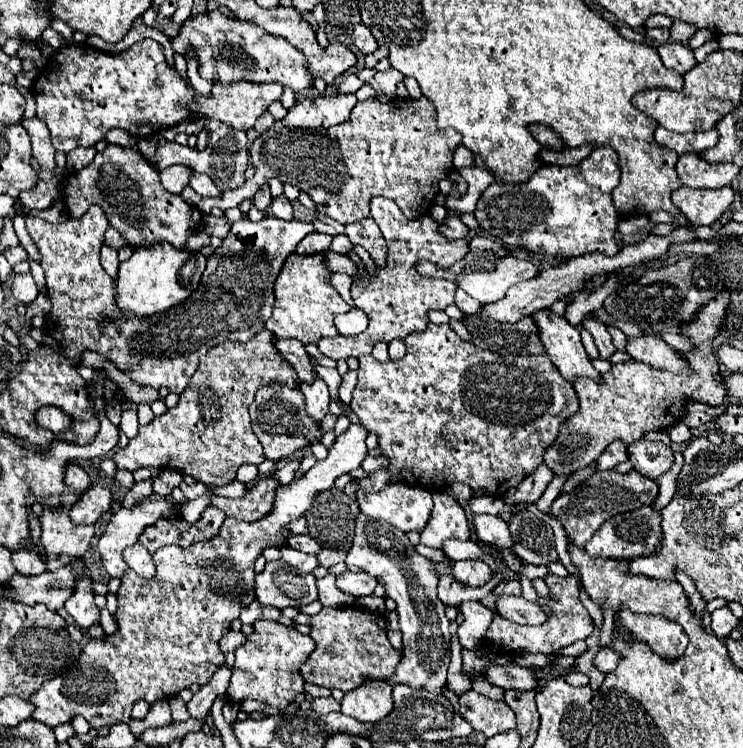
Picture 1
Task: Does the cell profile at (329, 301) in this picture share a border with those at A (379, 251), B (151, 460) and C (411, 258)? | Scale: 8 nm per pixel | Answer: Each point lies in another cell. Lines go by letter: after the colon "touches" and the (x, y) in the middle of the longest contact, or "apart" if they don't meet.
A: apart
B: touches (270, 331)
C: touches (327, 336)

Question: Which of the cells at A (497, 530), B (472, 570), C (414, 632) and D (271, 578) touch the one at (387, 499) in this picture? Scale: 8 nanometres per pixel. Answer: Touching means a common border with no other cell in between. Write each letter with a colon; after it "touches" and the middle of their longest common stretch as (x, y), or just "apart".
A: apart
B: apart
C: touches (384, 520)
D: apart

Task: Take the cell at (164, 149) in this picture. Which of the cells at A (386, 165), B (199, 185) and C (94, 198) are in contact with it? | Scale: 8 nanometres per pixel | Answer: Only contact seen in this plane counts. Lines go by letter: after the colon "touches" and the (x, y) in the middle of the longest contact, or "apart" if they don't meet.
A: touches (235, 187)
B: touches (211, 180)
C: touches (153, 165)

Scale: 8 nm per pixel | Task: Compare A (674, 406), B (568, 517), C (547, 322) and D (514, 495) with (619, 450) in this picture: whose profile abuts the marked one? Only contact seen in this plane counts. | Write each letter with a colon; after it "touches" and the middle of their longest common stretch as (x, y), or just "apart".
A: touches (609, 444)
B: touches (604, 470)
C: apart
D: apart

